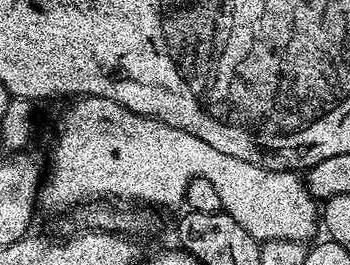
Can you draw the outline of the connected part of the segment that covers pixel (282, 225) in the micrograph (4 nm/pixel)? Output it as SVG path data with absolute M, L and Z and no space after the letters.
M85 96L72 104L75 105L59 120L59 129L55 132L55 149L51 152L51 172L49 168L39 189L38 203L42 211L43 208L47 212L54 208L71 208L74 204L82 205L92 198L110 198L115 202L136 200L139 206L156 204L159 208L171 208L174 204L184 203L183 195L192 178L204 176L213 182L221 198L222 211L229 213L233 222L253 234L255 240L311 242L316 239L315 228L317 232L321 224L321 212L315 197L307 188L306 179L299 172L269 170L253 162L241 162L241 158L221 154L221 150L213 150L209 142L201 142L201 138L193 138L193 134L185 134L185 130L177 130L165 122L137 114L109 98Z

